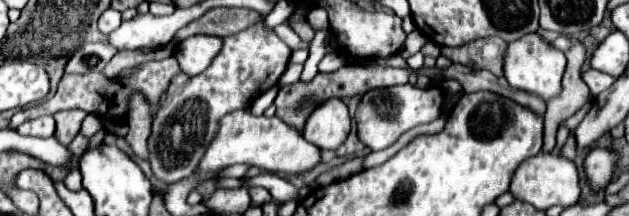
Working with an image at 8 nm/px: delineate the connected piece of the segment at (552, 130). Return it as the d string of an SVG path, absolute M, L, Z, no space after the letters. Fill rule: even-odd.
M574 41L566 57L568 65L562 79L562 91L548 101L548 109L544 114L543 152L550 153L552 147L555 147L558 123L578 113L592 99L588 85L580 77L580 69L584 63L584 45L580 41Z

